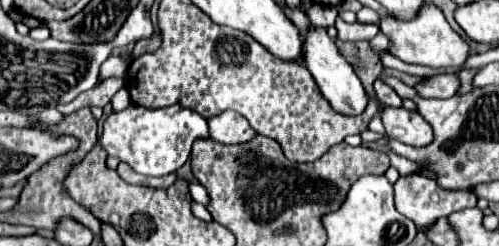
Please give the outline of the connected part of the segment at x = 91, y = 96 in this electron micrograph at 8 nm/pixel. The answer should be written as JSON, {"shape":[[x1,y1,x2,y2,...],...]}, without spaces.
{"shape":[[110,78,110,80,102,80,98,86,94,86,92,90,86,90,82,92,76,100,72,100,70,104,62,104,60,106,60,112,66,116,68,112,74,112,78,108,90,108,90,106,106,106,112,96,124,86,124,80,122,78]]}

